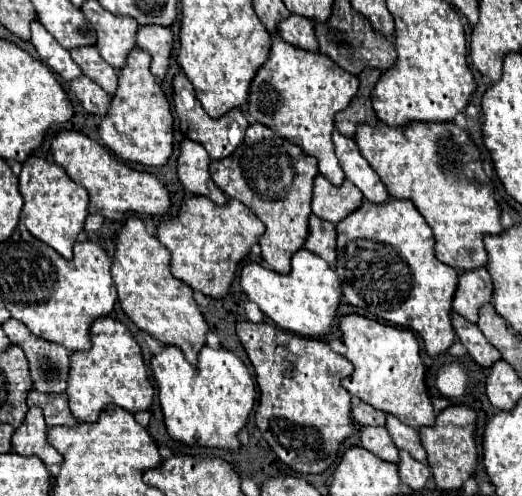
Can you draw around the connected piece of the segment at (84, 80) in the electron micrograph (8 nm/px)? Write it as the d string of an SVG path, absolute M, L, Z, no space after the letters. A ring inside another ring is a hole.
M81 75L73 81L69 81L69 89L71 93L77 97L77 101L83 105L85 111L95 113L95 115L103 115L109 109L109 101L111 95L107 95L95 81L91 81L89 77Z

